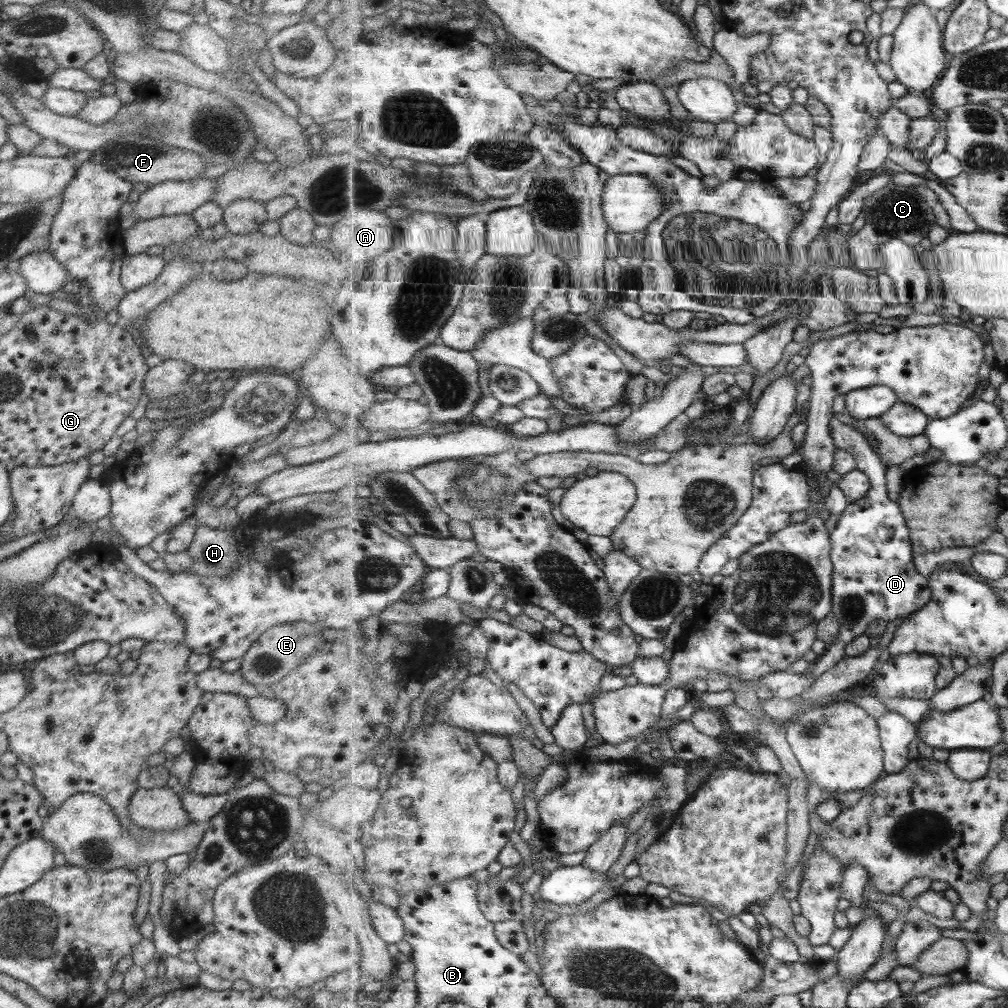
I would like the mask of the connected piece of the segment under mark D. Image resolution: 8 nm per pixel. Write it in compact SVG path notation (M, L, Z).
M831 420L832 435L838 448L856 456L858 469L871 481L871 490L859 501L847 503L834 531L830 534L834 577L832 593L834 608L841 629L839 639L844 646L855 638L865 635L873 620L891 622L908 618L921 609L934 596L929 579L919 574L915 566L914 552L910 541L910 528L902 506L895 502L888 490L887 471L882 458L873 451L867 437L861 431Z

